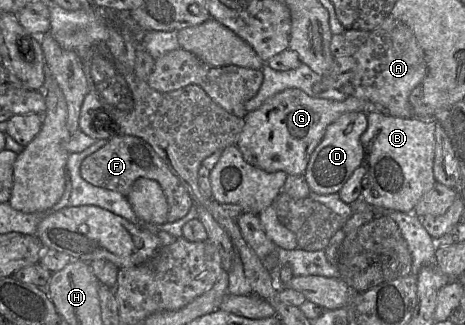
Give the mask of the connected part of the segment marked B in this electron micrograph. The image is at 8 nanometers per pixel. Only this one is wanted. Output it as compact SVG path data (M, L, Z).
M380 111L367 114L368 126L361 135L363 147L362 164L369 173L367 185L362 189L360 198L378 209L411 213L420 198L432 189L436 180L433 174L434 154L436 148L436 120L421 121L415 118L399 118Z

